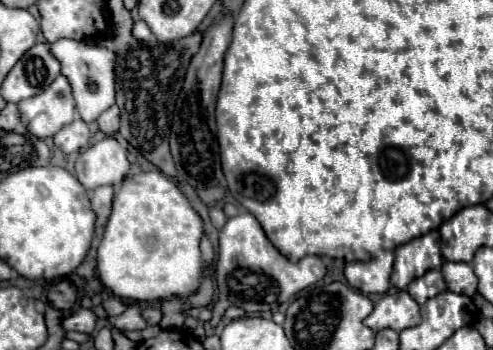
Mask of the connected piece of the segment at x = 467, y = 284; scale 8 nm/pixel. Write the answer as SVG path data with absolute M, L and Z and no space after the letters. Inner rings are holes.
M445 261L441 271L443 271L443 277L445 277L449 291L463 293L463 295L469 295L469 297L473 297L477 293L477 279L475 279L473 267L469 263Z

